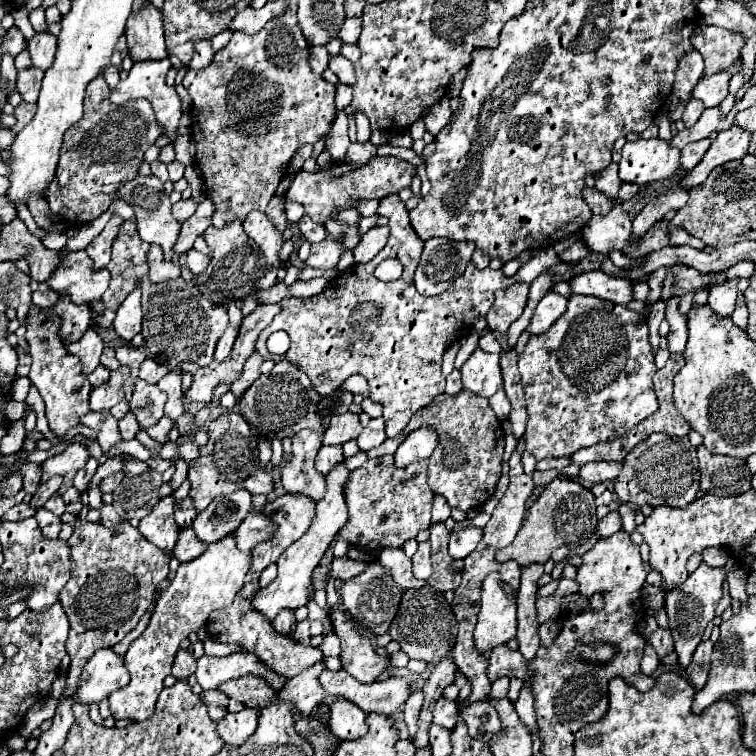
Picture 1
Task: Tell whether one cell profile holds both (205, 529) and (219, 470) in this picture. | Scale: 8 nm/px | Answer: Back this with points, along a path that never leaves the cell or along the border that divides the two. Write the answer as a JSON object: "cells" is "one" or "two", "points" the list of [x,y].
{"cells":"two","points":[[199,513],[208,508],[216,498],[229,496],[236,490],[245,489],[253,497]]}

